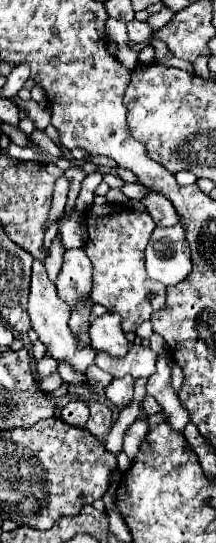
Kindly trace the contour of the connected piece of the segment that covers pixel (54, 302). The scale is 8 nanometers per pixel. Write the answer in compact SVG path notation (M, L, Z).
M39 260L33 262L31 292L29 292L27 312L29 312L29 318L31 318L33 330L39 334L39 340L51 350L51 356L53 356L55 360L67 360L67 362L73 364L73 368L79 370L79 372L85 372L85 370L93 364L93 360L95 360L95 350L93 350L93 348L79 348L79 344L77 344L77 340L75 340L75 334L71 334L69 324L67 324L71 312L67 310L65 302L57 296L55 284L47 278L45 266L43 266Z

